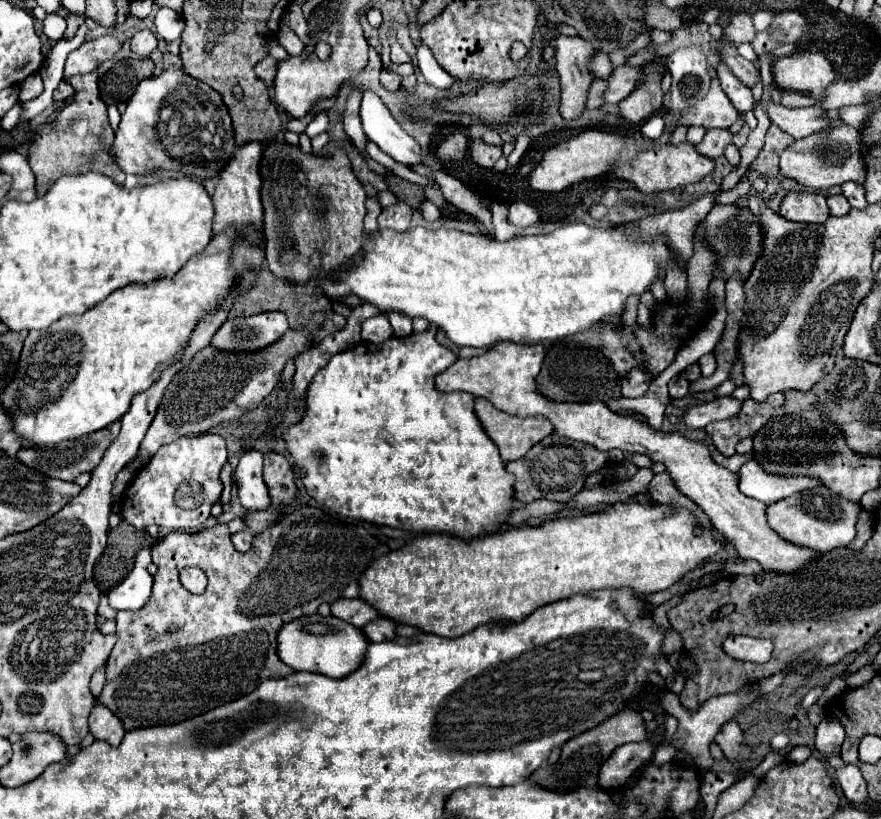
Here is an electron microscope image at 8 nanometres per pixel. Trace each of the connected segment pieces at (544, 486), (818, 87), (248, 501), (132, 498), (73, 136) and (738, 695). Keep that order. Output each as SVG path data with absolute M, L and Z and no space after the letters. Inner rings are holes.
M533 446L525 458L509 462L507 470L515 474L515 498L523 504L529 504L533 500L557 500L557 502L569 502L577 492L583 490L587 476L599 472L607 464L609 454L599 452L593 446Z
M801 50L793 56L779 58L773 64L773 78L781 90L793 90L781 92L781 104L799 108L817 104L833 82L835 72L821 52Z
M249 450L239 458L235 468L235 482L239 490L239 500L247 510L265 510L271 504L267 484L263 480L263 454Z
M219 434L181 436L175 442L163 446L147 466L143 466L133 482L127 486L121 498L121 516L135 528L147 528L151 524L165 526L169 530L195 532L201 530L209 518L211 506L221 498L223 482L219 478L221 466L227 462L225 438Z
M97 72L83 76L63 77L63 80L75 86L75 98L63 108L63 122L47 122L39 126L35 142L29 148L29 164L37 176L37 196L45 196L51 184L65 174L83 174L83 172L101 172L111 176L119 186L125 184L125 174L115 164L111 156L113 130L107 118L107 106L99 98Z
M745 682L745 688L731 692L731 694L723 694L717 698L707 700L699 710L689 712L680 703L679 697L671 691L665 691L661 698L661 705L668 714L673 715L679 722L679 728L675 732L675 748L687 752L701 770L711 770L713 768L713 758L709 754L709 746L715 738L715 734L721 730L721 726L725 722L729 722L731 718L735 718L737 712L741 712L745 706L753 704L759 698L759 682Z

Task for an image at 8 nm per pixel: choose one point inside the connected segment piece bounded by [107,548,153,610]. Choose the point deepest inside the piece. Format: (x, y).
(134, 591)

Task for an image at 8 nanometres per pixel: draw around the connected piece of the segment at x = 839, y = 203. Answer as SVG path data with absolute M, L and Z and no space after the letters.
M843 194L829 196L827 204L829 204L829 210L831 210L831 216L845 216L851 210L851 206L849 206L849 202Z

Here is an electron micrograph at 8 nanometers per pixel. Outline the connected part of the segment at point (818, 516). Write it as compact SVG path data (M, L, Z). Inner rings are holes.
M825 486L811 488L789 498L783 498L767 508L769 526L785 540L813 548L817 552L829 552L841 546L847 546L857 536L857 522L861 516L861 504L851 502Z

